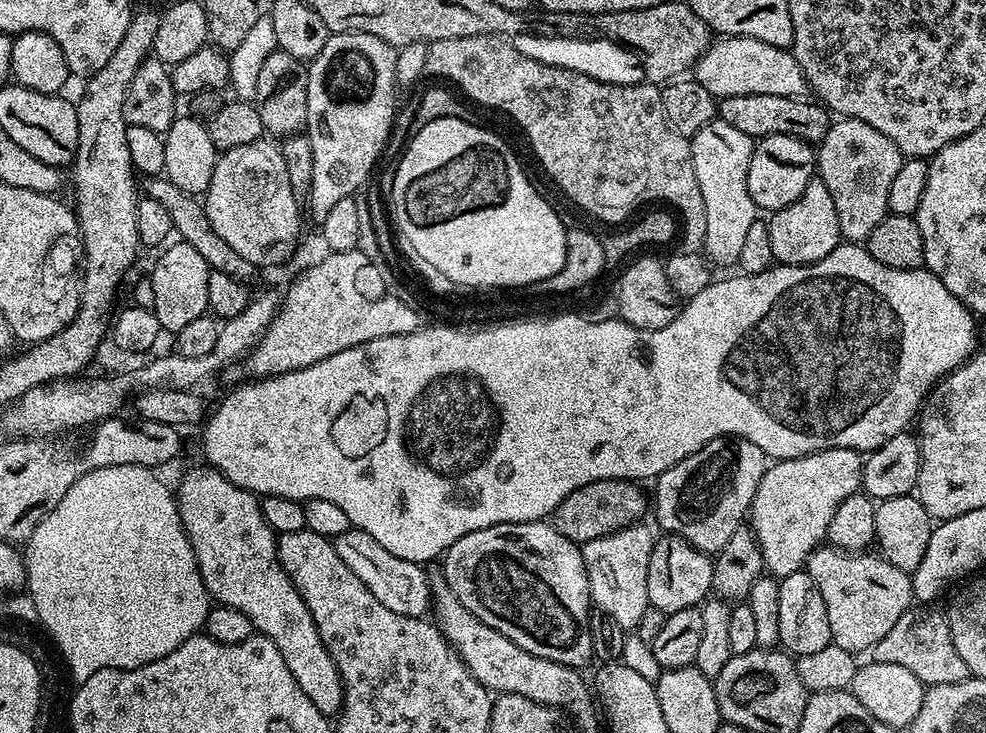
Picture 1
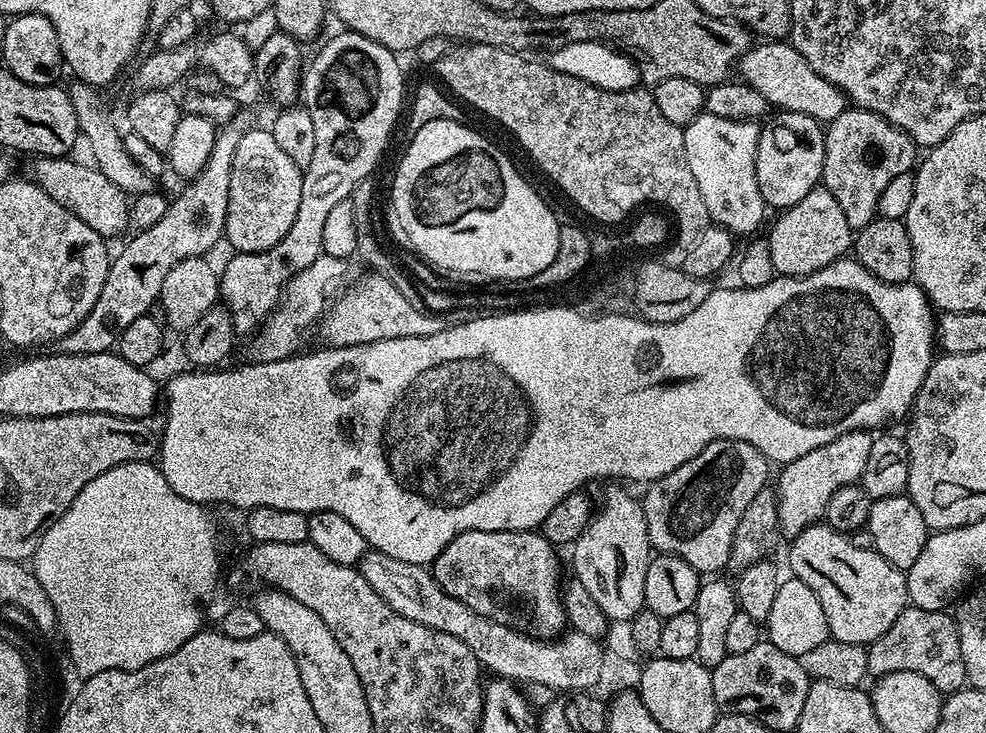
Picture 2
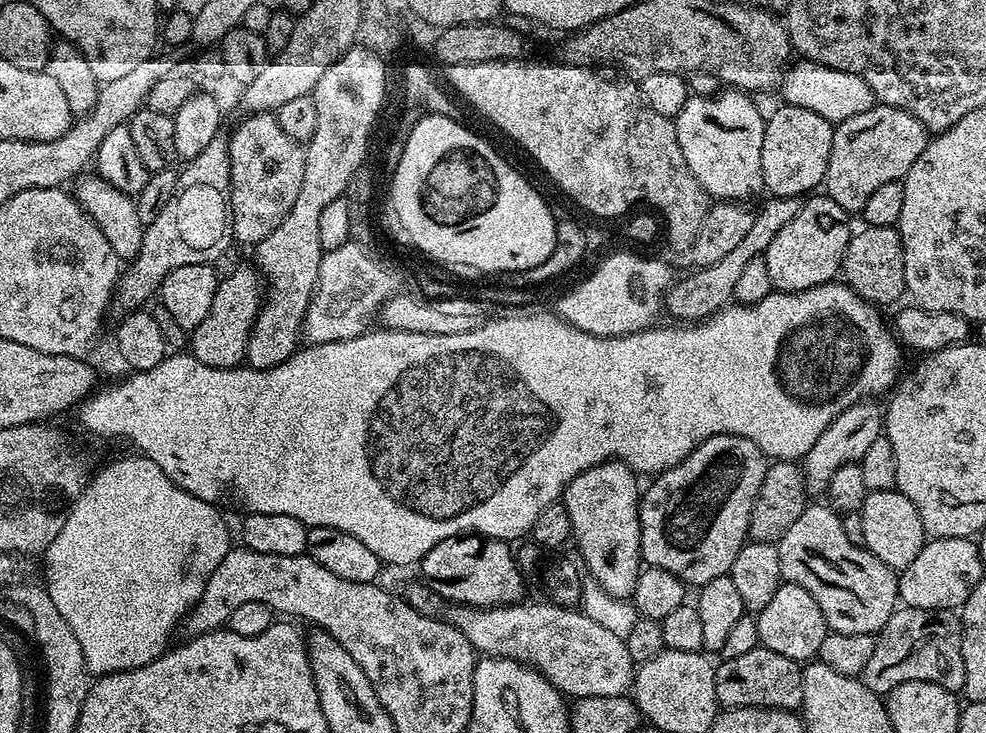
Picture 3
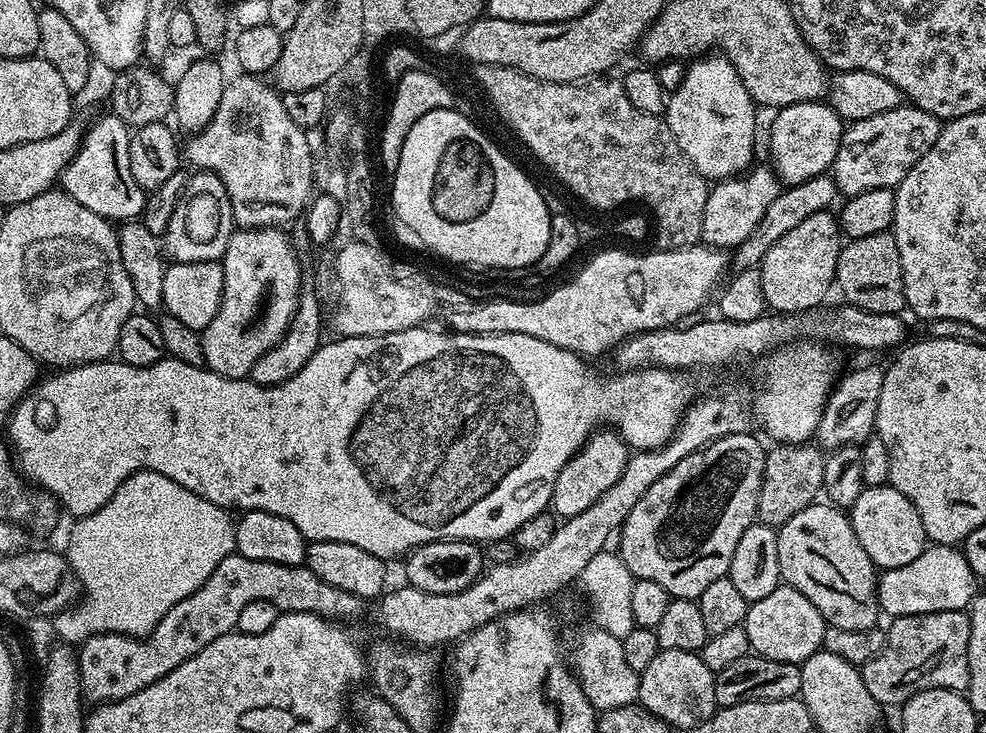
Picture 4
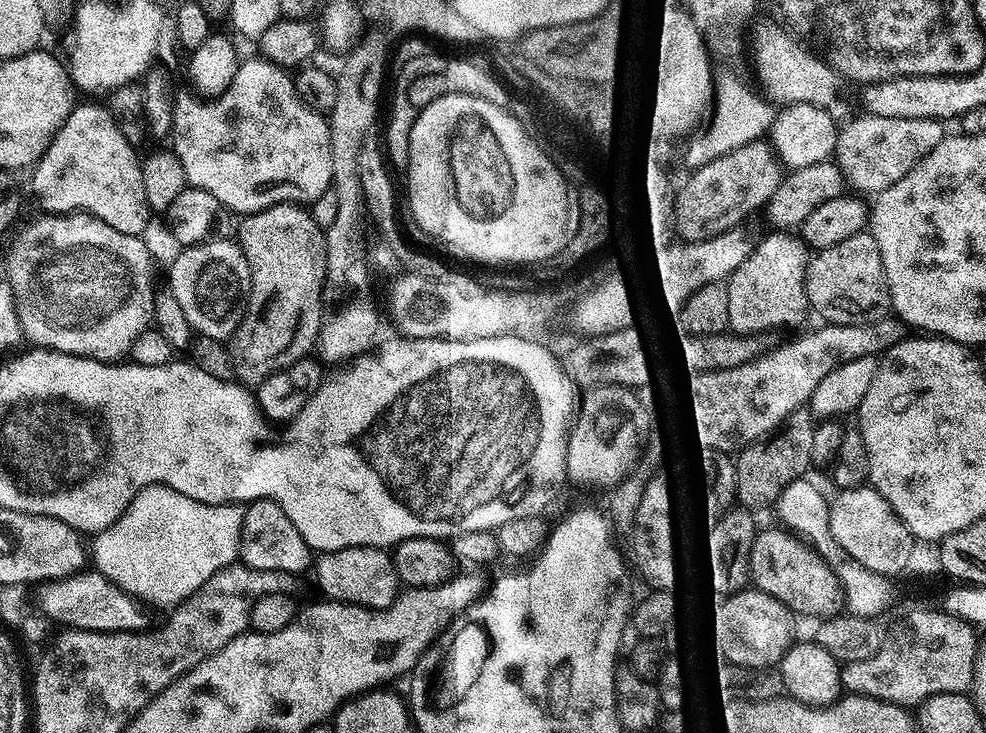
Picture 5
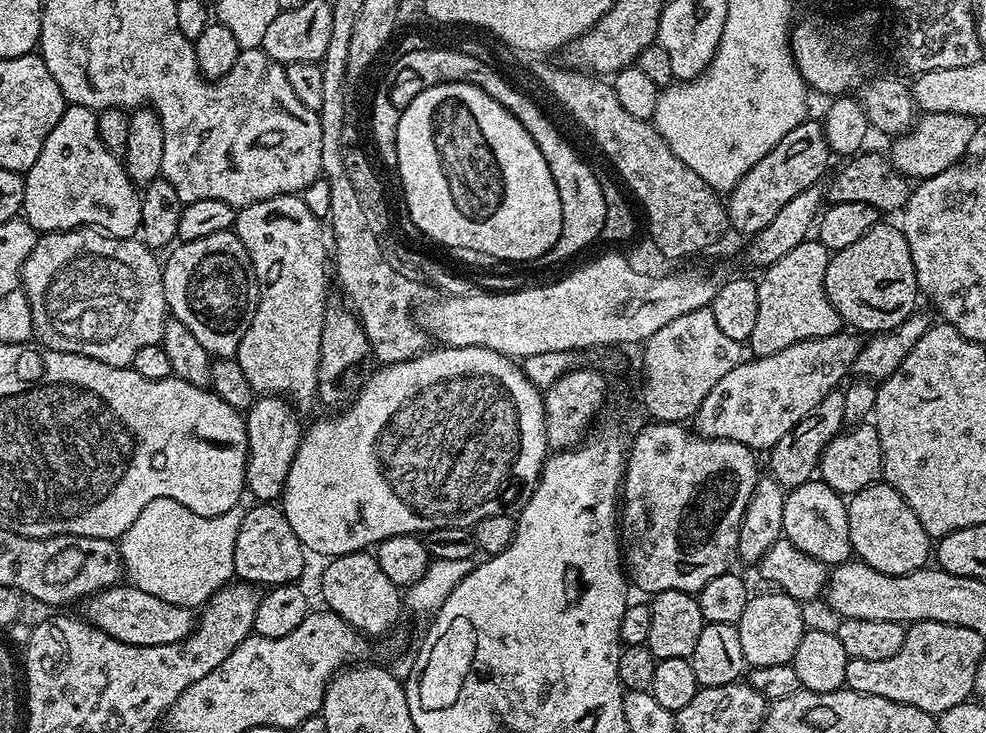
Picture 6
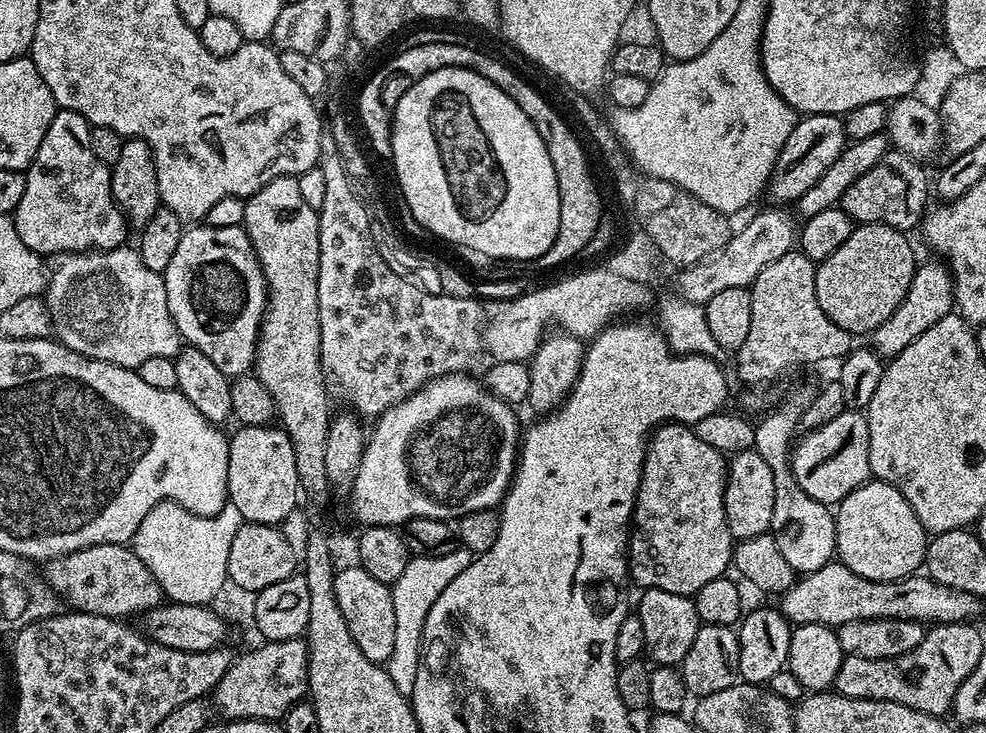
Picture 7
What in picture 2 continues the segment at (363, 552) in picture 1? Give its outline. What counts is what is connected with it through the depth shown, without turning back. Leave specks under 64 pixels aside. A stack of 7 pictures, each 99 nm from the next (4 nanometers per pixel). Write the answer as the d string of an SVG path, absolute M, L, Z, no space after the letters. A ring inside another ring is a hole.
M369 550L360 559L358 567L366 578L366 582L370 582L370 586L374 586L376 593L384 599L386 606L398 610L398 614L410 618L410 622L422 622L422 626L442 630L442 634L454 634L454 638L458 638L458 642L466 642L466 646L470 646L481 669L488 671L489 668L493 677L519 682L521 685L541 684L544 688L557 688L555 690L557 693L567 694L595 689L592 687L599 682L600 675L604 672L606 652L601 641L586 638L586 634L578 634L571 630L565 631L559 638L537 638L519 632L516 628L502 626L502 622L482 618L482 614L470 610L470 606L466 606L466 602L458 602L458 598L450 598L450 594L446 594L446 590L442 590L438 586L438 582L425 565L414 562L398 562L398 558L390 558L381 552Z

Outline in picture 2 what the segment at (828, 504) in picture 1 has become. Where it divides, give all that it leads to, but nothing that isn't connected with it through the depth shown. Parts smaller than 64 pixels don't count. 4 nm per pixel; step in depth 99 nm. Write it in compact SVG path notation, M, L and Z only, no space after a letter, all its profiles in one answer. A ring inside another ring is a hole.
M868 430L847 432L842 438L834 438L834 442L826 442L826 446L818 446L818 450L810 450L810 454L802 454L802 458L779 469L780 481L774 484L774 491L780 530L785 537L797 536L812 524L824 520L826 502L830 502L830 497L842 490L842 486L857 483L866 470L873 439L873 433Z

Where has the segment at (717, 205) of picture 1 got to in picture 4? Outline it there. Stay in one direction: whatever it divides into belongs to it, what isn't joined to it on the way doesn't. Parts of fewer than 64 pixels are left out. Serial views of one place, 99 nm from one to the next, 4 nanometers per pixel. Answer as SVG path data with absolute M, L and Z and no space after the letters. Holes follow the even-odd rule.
M708 54L689 63L683 82L669 95L664 117L688 161L709 181L719 182L739 176L753 165L756 111L755 101L750 98L742 78L738 77L738 72L728 58L722 54Z

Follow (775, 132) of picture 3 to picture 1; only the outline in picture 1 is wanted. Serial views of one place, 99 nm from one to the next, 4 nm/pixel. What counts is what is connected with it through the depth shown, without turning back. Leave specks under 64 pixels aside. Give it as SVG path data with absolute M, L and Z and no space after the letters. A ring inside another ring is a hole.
M774 134L755 141L746 174L746 186L750 190L750 198L754 198L757 209L775 210L782 206L790 206L798 198L798 194L806 190L815 172L816 152L809 141L799 140L797 136L790 134Z

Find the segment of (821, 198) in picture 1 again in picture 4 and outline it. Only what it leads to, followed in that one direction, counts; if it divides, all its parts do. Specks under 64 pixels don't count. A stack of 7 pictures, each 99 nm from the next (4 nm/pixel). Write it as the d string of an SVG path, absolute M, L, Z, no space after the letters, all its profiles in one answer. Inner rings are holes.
M828 210L810 214L810 218L794 226L794 230L782 234L782 238L766 250L766 258L758 266L768 308L776 314L791 314L821 307L827 301L824 299L828 296L828 287L831 289L836 279L841 247L839 219Z

